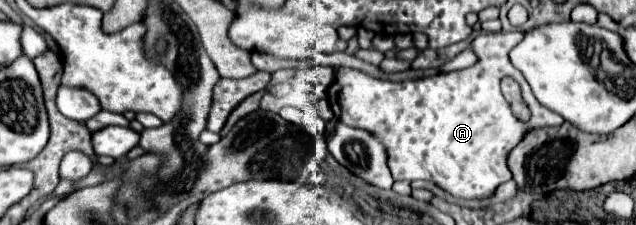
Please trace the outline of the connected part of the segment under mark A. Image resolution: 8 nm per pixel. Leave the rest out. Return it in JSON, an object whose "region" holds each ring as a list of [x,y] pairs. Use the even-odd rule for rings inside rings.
{"region":[[[523,31],[510,32],[510,34],[486,32],[478,38],[474,38],[474,42],[470,44],[470,48],[478,56],[474,66],[470,66],[466,70],[456,70],[456,72],[440,74],[440,76],[426,76],[426,78],[418,78],[418,80],[404,80],[404,82],[378,80],[378,78],[368,76],[366,72],[338,66],[338,68],[334,68],[332,88],[328,88],[328,104],[340,122],[344,122],[346,126],[352,126],[352,128],[366,130],[384,144],[386,156],[388,156],[388,168],[392,170],[392,176],[396,180],[408,180],[408,182],[430,180],[436,186],[440,186],[442,190],[446,190],[448,194],[452,194],[454,198],[466,198],[466,200],[492,198],[496,194],[498,186],[512,180],[512,174],[506,166],[506,158],[508,158],[510,150],[514,146],[518,146],[518,142],[522,142],[522,138],[534,128],[564,124],[564,120],[558,114],[546,110],[534,98],[528,82],[520,78],[520,72],[516,74],[514,66],[510,66],[508,52],[523,37]],[[502,76],[512,76],[514,80],[520,82],[522,96],[526,98],[526,104],[530,106],[530,112],[532,112],[528,122],[518,120],[512,114],[510,104],[504,100],[504,96],[500,92]]]}

